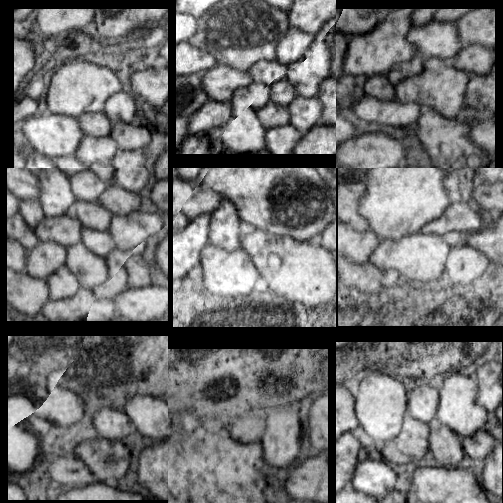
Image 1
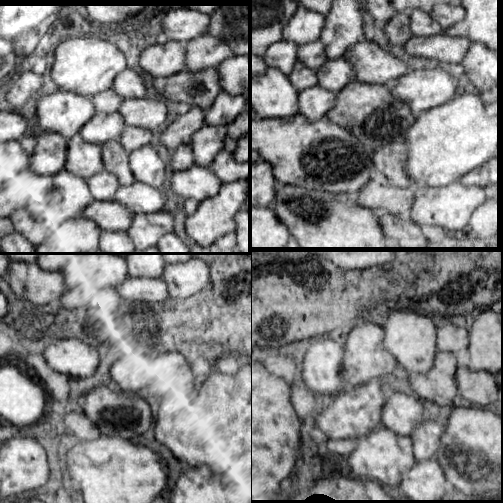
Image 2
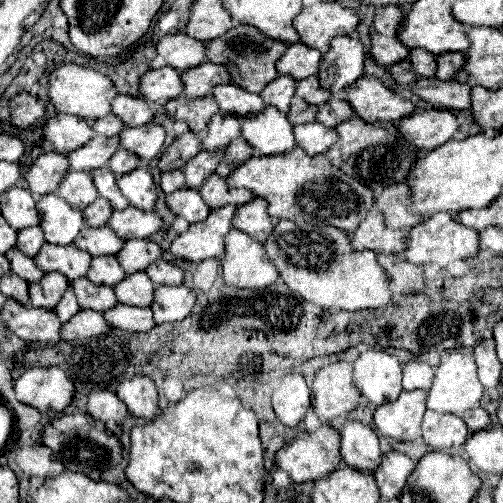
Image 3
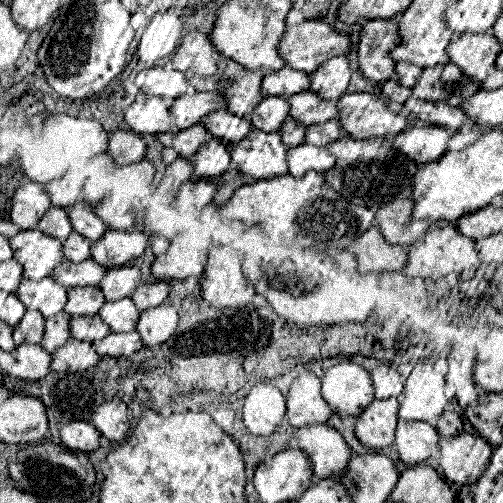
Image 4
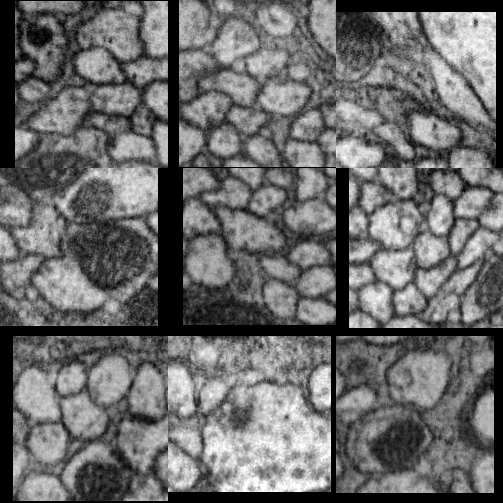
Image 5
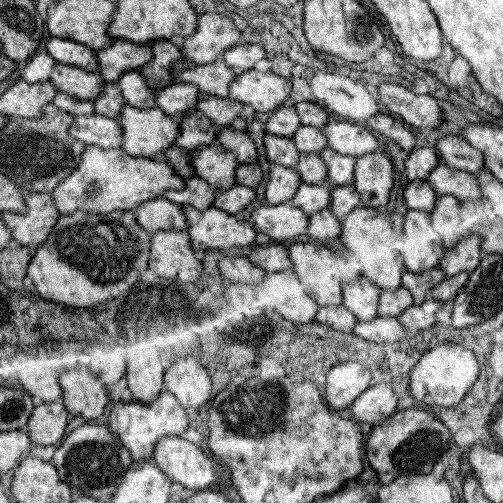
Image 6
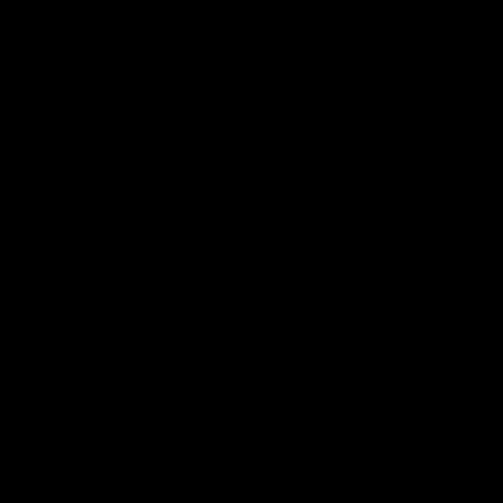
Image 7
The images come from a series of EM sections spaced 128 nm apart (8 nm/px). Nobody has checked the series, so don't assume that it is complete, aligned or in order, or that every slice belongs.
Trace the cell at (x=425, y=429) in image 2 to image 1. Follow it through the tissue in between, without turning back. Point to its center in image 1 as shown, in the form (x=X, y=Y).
(x=394, y=502)

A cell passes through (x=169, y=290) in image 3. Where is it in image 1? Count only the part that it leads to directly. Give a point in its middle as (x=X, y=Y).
(x=141, y=305)

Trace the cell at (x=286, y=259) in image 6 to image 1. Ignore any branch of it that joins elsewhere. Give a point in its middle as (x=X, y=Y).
(x=128, y=231)

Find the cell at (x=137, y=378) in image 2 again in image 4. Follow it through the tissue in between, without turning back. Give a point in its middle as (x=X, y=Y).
(x=80, y=436)

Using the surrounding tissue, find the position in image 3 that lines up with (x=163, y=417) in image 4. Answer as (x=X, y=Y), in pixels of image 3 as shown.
(x=185, y=390)

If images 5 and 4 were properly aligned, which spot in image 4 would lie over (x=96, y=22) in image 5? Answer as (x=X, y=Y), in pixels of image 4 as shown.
(x=347, y=26)

